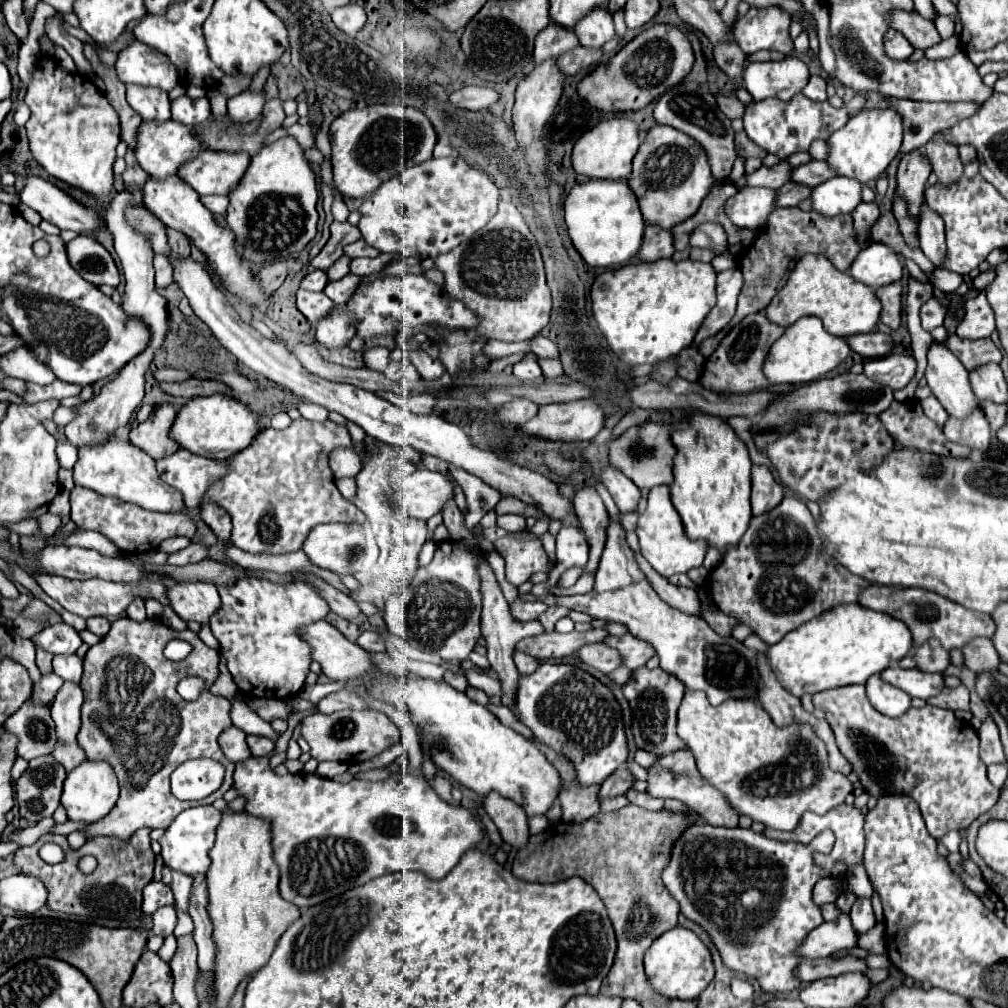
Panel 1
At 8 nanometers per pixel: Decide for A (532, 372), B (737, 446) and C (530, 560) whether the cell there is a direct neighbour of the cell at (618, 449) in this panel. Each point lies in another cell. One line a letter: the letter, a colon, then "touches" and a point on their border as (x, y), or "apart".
A: apart
B: touches (674, 457)
C: apart

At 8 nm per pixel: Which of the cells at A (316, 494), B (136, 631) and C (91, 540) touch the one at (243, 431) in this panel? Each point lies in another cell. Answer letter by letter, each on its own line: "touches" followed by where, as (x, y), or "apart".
A: touches (243, 448)
B: apart
C: apart

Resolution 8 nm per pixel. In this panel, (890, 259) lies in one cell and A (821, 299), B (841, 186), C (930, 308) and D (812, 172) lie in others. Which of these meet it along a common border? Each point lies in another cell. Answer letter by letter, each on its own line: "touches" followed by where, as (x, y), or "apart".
A: touches (861, 281)
B: apart
C: apart
D: apart

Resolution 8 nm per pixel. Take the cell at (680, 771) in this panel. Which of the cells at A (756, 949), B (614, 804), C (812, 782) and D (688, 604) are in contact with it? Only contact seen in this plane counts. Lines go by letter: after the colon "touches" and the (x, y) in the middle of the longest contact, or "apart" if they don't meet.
A: touches (717, 825)
B: apart
C: touches (710, 783)
D: apart

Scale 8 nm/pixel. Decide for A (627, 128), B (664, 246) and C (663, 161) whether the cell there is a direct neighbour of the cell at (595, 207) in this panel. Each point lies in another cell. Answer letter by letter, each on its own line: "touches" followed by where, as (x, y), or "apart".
A: touches (606, 179)
B: touches (642, 242)
C: touches (637, 201)

